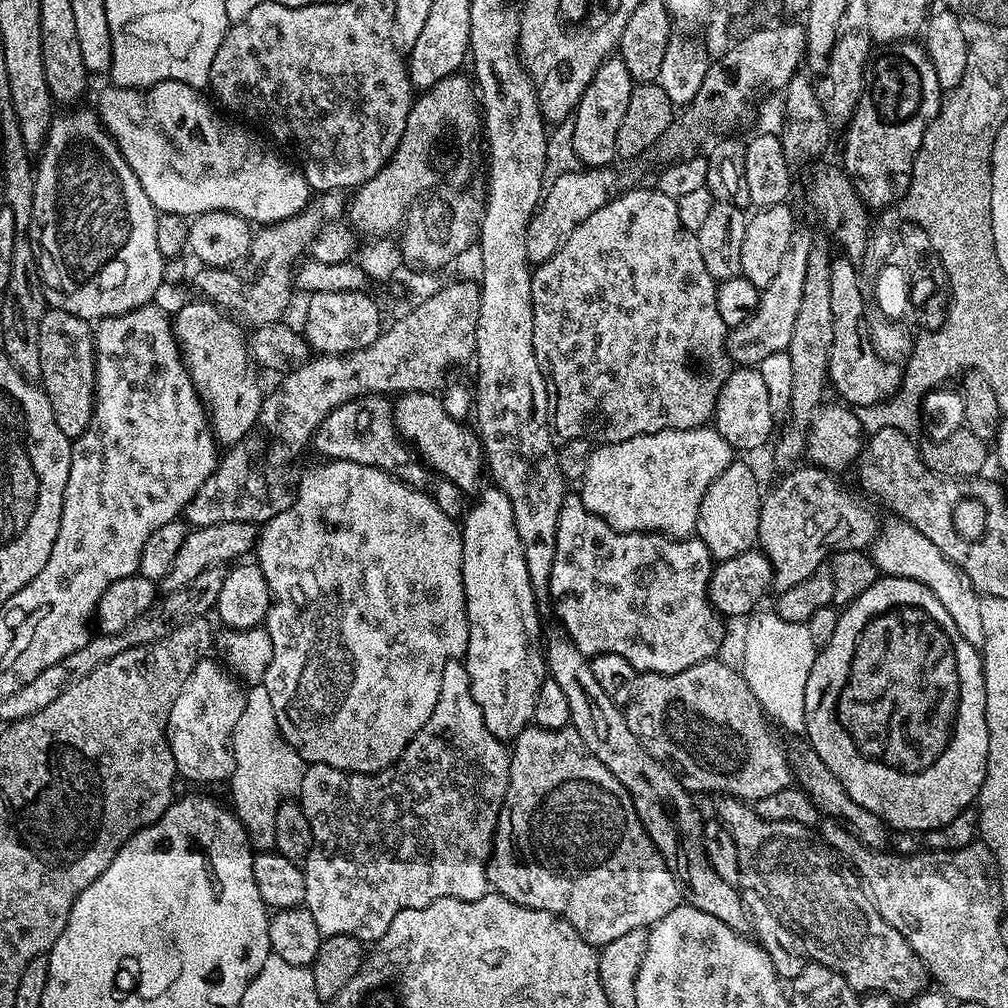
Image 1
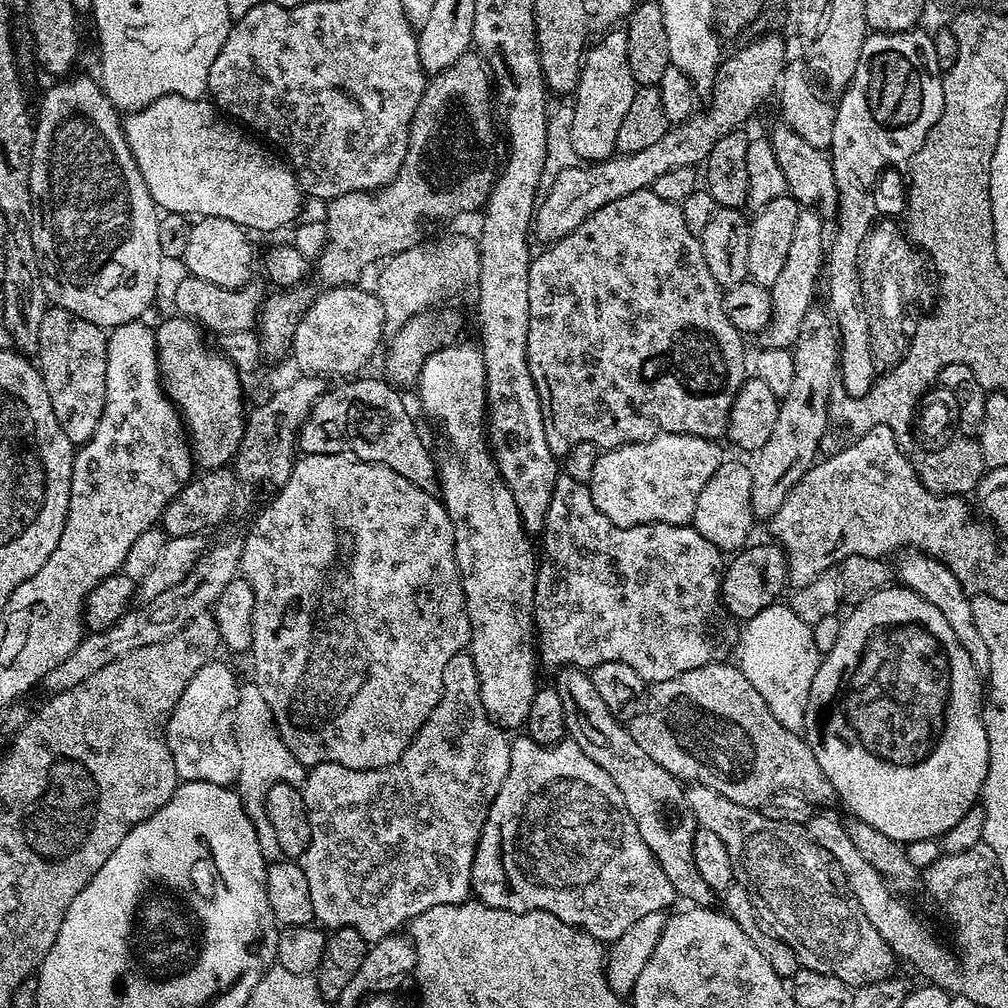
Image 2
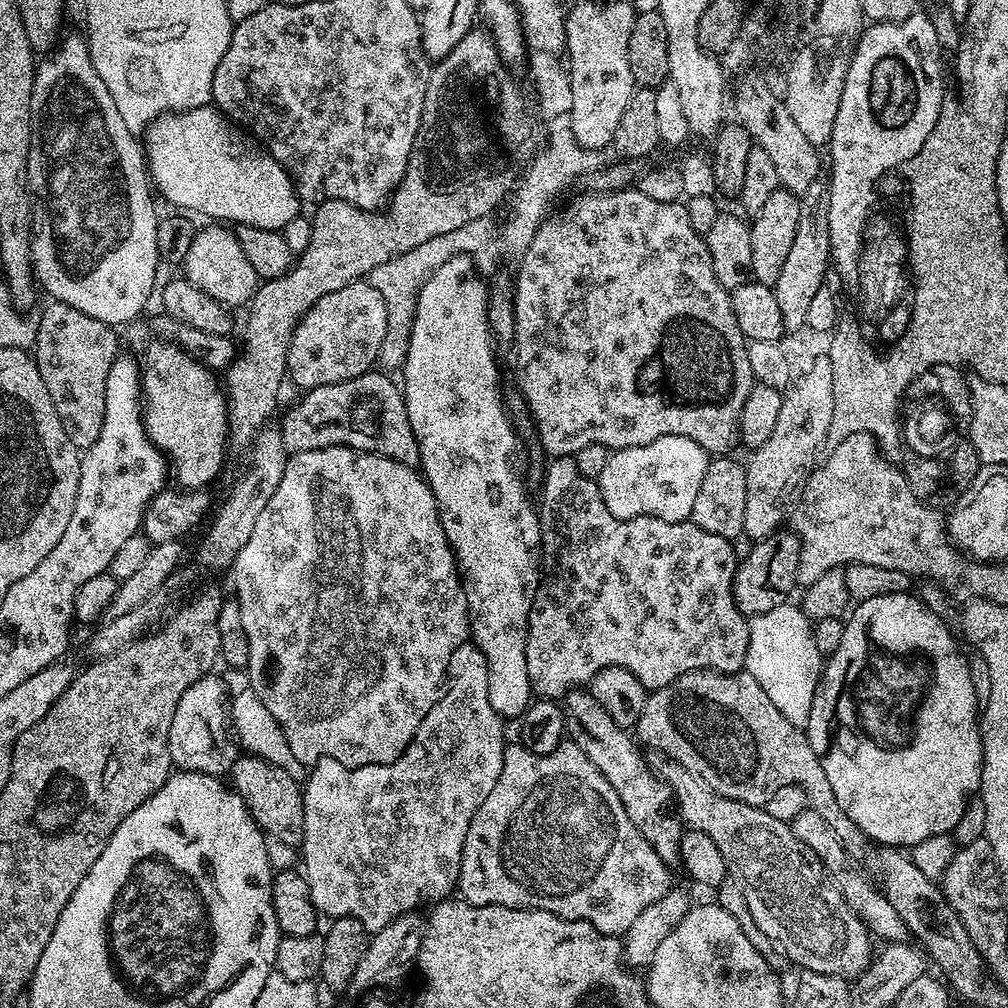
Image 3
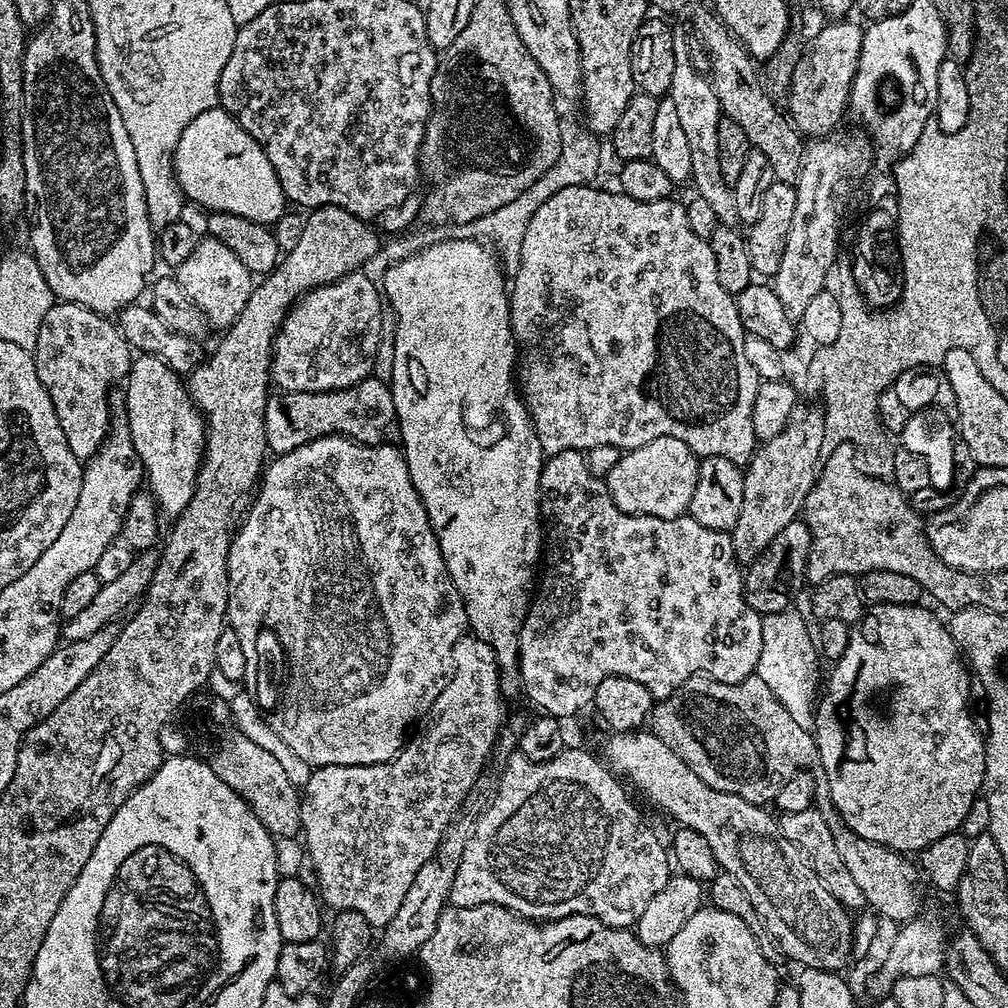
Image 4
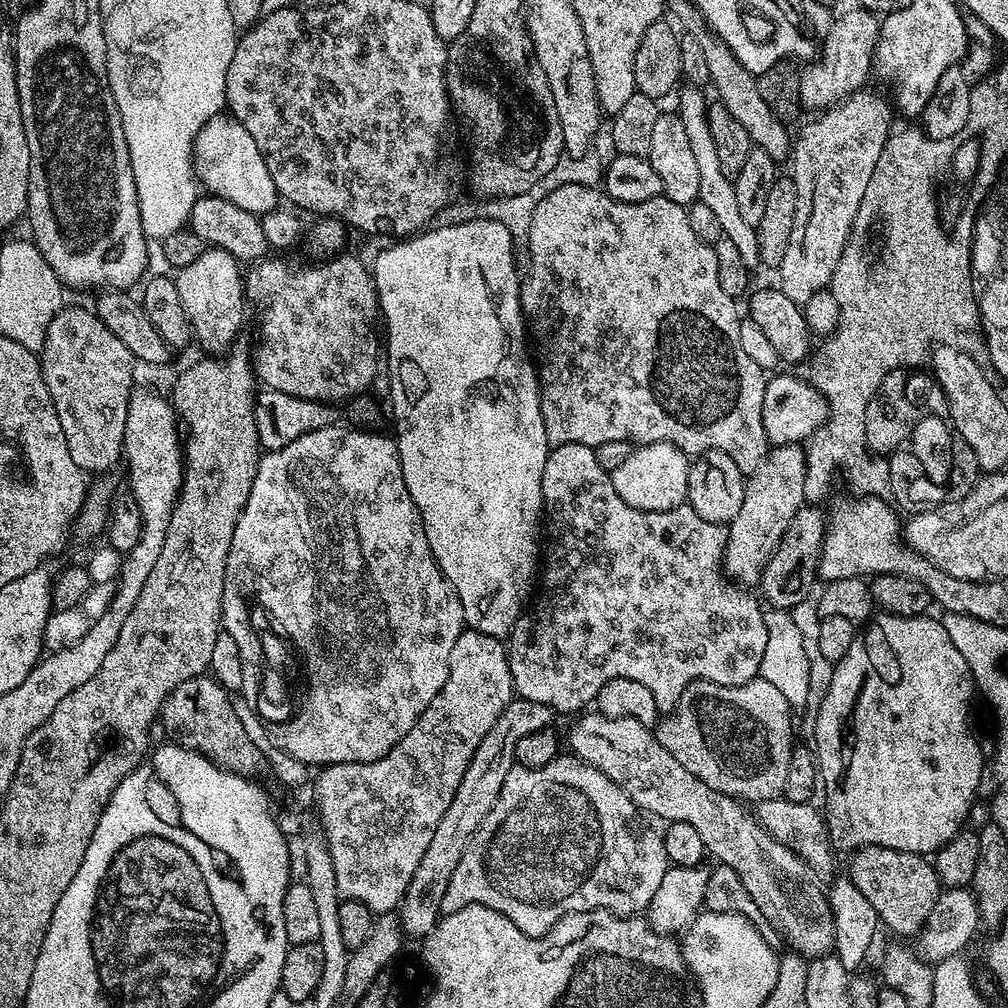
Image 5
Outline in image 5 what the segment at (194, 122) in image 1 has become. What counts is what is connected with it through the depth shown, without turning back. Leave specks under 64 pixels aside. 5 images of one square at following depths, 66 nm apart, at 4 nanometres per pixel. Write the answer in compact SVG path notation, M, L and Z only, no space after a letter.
M230 114L210 118L210 122L202 126L192 147L192 162L197 181L203 187L205 184L208 187L205 189L211 195L224 198L226 202L234 202L234 206L242 206L242 210L250 210L259 217L277 207L274 178L270 178L270 170L266 170L258 142L254 142L246 126L242 126Z

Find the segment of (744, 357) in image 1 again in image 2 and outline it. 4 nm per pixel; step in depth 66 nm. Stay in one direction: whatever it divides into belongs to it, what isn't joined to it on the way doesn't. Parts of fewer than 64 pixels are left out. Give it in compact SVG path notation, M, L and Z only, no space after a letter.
M801 207L798 222L794 226L794 234L790 241L790 254L786 258L786 266L782 266L782 274L778 274L778 282L770 289L772 293L772 321L764 329L762 336L766 338L769 348L791 349L798 338L798 330L802 330L802 318L806 318L808 309L813 307L812 294L816 290L816 279L822 276L826 259L826 232L819 212Z

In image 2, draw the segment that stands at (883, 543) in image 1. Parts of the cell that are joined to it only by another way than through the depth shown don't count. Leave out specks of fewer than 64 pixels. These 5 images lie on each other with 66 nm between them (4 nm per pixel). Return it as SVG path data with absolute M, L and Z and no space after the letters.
M908 550L900 558L900 565L895 565L894 568L895 575L897 577L900 575L899 583L905 588L912 588L914 594L926 598L930 606L938 606L938 610L946 614L946 623L950 625L950 630L954 630L962 650L970 654L970 662L974 662L974 670L978 670L980 677L987 678L990 674L990 650L986 647L986 641L982 639L978 626L974 626L974 610L969 593L964 591L956 575L948 569L948 565L943 560L925 556L923 552Z

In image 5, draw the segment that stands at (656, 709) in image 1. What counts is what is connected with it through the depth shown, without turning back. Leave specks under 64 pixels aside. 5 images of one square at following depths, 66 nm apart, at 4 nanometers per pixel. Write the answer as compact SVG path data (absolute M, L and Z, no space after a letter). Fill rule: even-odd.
M762 679L751 680L738 686L715 684L709 680L695 680L682 692L682 698L655 725L656 740L694 778L706 782L714 790L727 796L735 796L741 802L759 802L761 800L775 800L784 791L786 770L790 770L790 758L794 751L794 710L786 702L779 690L771 682ZM865 844L851 853L847 879L875 910L876 920L900 936L915 937L927 924L934 902L938 902L942 885L933 861L919 852L894 850L886 846Z

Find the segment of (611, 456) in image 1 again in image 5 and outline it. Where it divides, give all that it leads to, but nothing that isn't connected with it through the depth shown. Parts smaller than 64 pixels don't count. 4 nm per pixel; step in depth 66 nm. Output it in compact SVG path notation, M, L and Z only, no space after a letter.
M666 442L642 444L633 447L630 458L626 458L626 462L610 475L614 490L618 490L618 498L622 498L626 506L634 506L634 510L661 512L687 501L689 463L689 456L678 450L678 446Z

